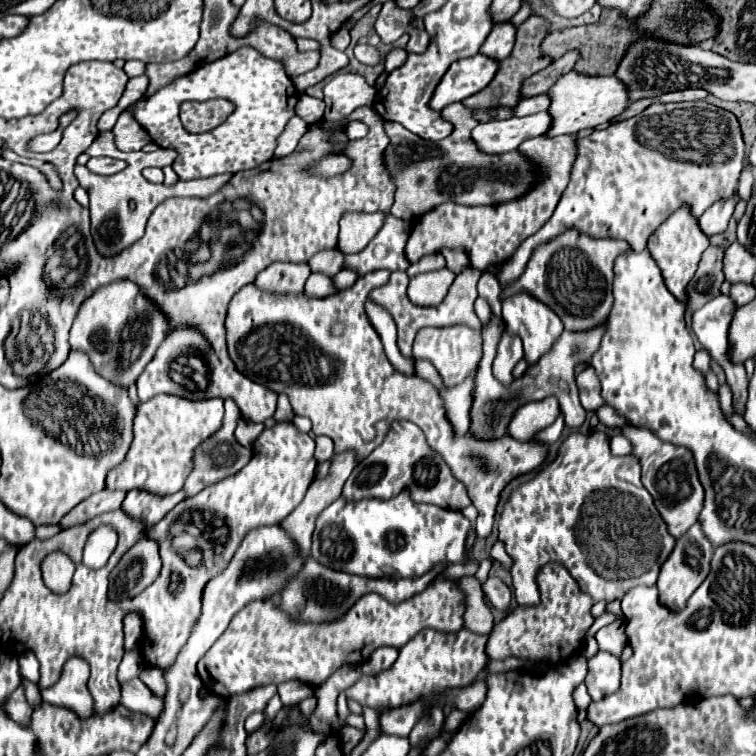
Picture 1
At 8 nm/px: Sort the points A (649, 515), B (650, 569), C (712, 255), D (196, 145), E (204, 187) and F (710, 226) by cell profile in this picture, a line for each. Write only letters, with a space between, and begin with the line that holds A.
A B
C
D
E
F

